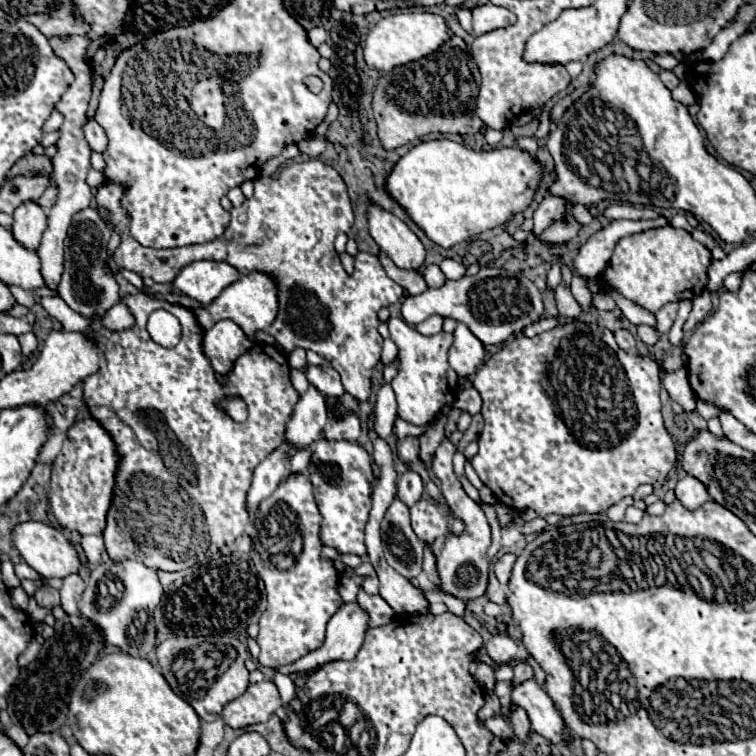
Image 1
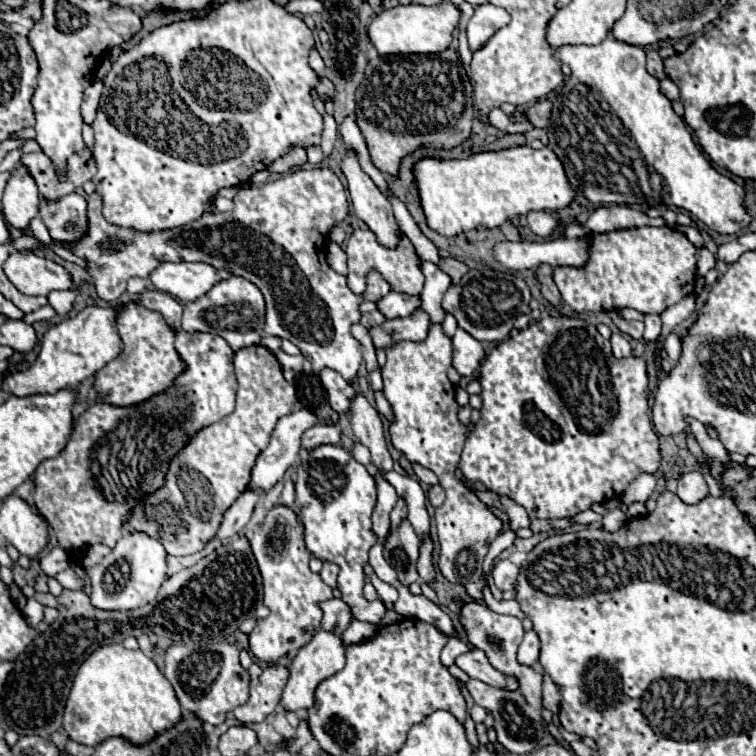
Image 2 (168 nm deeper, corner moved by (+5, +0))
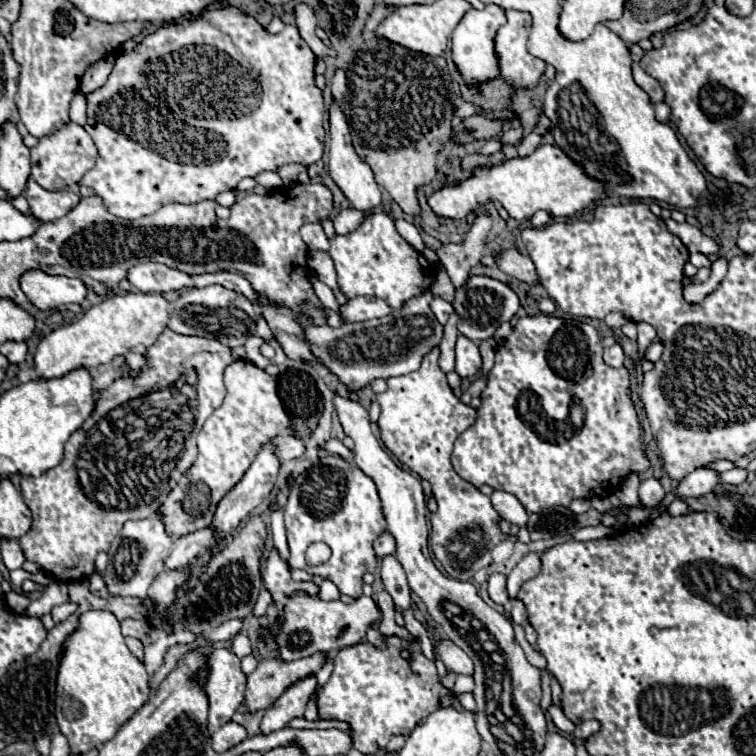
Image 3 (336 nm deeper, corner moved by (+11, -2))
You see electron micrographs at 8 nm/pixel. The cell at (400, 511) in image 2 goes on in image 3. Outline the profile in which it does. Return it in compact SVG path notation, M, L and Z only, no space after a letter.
M389 531L381 533L381 535L377 537L377 541L373 543L373 547L375 547L377 557L385 557L385 555L395 553L395 541L393 541L393 535L391 535Z

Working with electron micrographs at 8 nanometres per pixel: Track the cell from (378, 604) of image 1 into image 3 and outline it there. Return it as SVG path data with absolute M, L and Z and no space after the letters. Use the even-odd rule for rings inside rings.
M323 455L317 465L301 473L289 491L285 527L291 551L291 569L305 569L311 575L321 575L323 579L333 581L339 591L349 597L363 595L361 587L365 571L377 569L373 541L385 531L387 525L381 513L377 487L361 469L357 469L357 465L337 455ZM315 541L327 543L331 547L331 557L327 563L311 567L305 561L305 551Z

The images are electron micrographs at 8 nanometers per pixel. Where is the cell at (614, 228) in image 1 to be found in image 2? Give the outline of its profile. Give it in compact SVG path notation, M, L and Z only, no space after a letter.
M559 237L547 243L529 243L529 241L499 241L493 247L493 257L507 269L525 271L535 269L541 263L551 267L571 265L581 267L587 261L589 239L577 237L567 239Z

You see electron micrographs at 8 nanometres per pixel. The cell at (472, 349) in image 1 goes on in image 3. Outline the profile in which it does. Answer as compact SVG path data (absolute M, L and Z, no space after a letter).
M459 335L457 345L455 345L455 353L457 353L455 373L459 377L467 377L467 379L477 377L481 371L481 355L479 355L477 343L467 339L465 335Z

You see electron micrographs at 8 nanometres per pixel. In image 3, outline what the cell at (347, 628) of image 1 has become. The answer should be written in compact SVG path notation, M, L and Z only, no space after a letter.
M305 677L305 681L297 681L297 685L291 685L285 689L285 693L265 711L265 717L261 721L261 733L271 733L277 729L287 727L287 723L295 717L303 717L305 707L315 693L317 679Z

